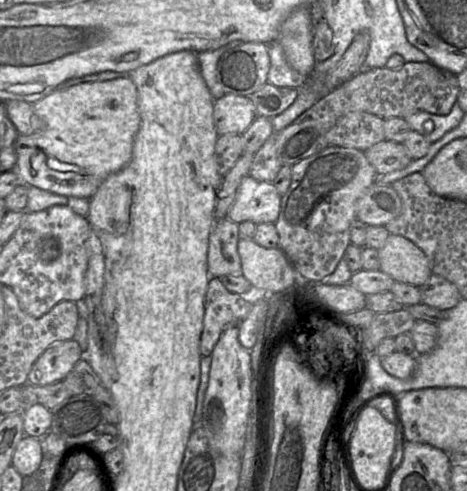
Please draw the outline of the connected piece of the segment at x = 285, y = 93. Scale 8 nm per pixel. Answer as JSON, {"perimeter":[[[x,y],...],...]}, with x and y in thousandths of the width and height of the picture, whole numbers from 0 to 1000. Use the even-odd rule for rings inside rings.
{"perimeter":[[[576,167],[533,193],[550,236],[582,240],[615,222],[634,202],[638,179],[589,175]]]}

